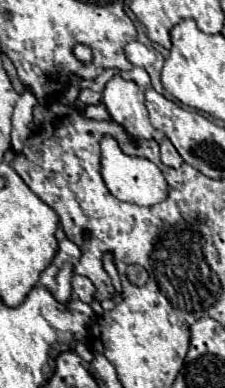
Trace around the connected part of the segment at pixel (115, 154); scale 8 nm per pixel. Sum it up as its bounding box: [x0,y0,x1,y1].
[102,137,168,205]

